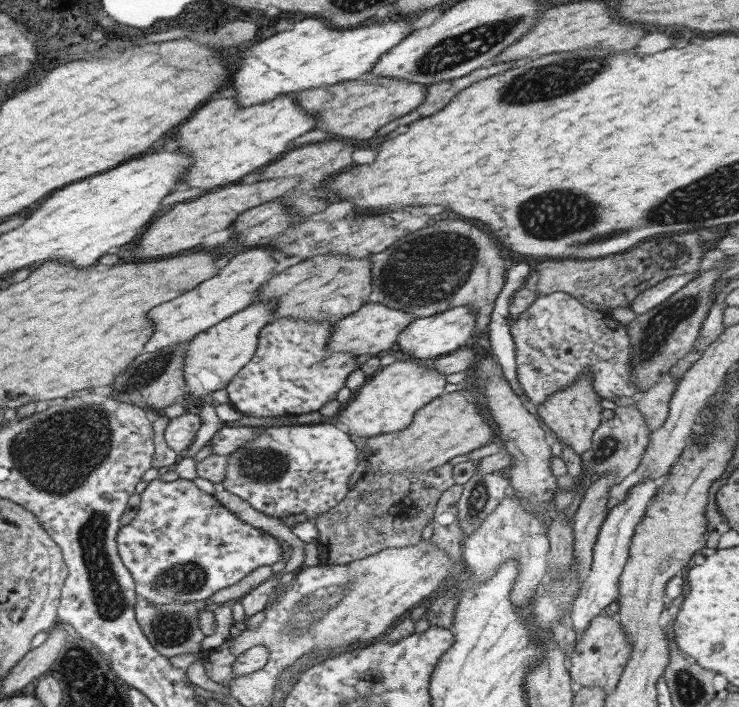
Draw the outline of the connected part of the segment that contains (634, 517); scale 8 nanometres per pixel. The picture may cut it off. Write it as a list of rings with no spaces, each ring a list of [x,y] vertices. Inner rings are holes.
[[[646,479],[634,485],[626,500],[619,502],[601,524],[594,548],[590,572],[586,574],[581,584],[579,595],[573,600],[570,608],[570,620],[575,628],[578,639],[587,630],[590,621],[605,611],[608,605],[617,600],[618,583],[624,565],[629,557],[629,550],[635,528],[645,516],[645,512],[661,485],[661,479]]]

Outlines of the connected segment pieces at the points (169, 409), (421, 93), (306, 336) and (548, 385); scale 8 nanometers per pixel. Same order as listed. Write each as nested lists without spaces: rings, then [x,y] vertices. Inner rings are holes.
[[[174,402],[161,411],[171,420],[164,431],[165,441],[174,452],[179,454],[191,445],[201,425],[201,418],[197,413],[189,411],[184,413],[184,409],[187,407]]]
[[[360,76],[356,80],[346,80],[327,86],[312,88],[295,93],[295,100],[301,108],[317,118],[315,128],[331,134],[331,138],[368,140],[385,124],[413,111],[427,95],[428,84],[418,84],[409,80],[389,76]]]
[[[289,316],[268,323],[260,330],[258,349],[250,362],[228,383],[230,404],[249,416],[260,418],[306,414],[336,399],[337,392],[346,386],[348,375],[360,366],[356,365],[358,354],[328,349],[333,324],[329,320],[297,321]]]
[[[570,293],[540,295],[511,323],[517,379],[523,394],[536,407],[587,372],[602,399],[634,396],[640,392],[631,378],[630,339],[626,326],[601,311],[590,310]]]

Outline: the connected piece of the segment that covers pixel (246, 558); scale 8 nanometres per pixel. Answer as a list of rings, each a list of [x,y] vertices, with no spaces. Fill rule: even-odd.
[[[152,480],[141,493],[136,516],[117,534],[117,551],[135,580],[135,593],[154,604],[171,602],[209,603],[212,594],[236,584],[258,567],[282,560],[278,538],[250,526],[228,510],[214,495],[204,493],[192,480]]]

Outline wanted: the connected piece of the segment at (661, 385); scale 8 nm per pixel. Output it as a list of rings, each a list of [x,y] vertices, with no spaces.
[[[669,373],[662,374],[655,386],[651,386],[645,394],[637,398],[637,409],[649,426],[649,430],[656,430],[668,418],[668,403],[674,394],[676,381]]]

